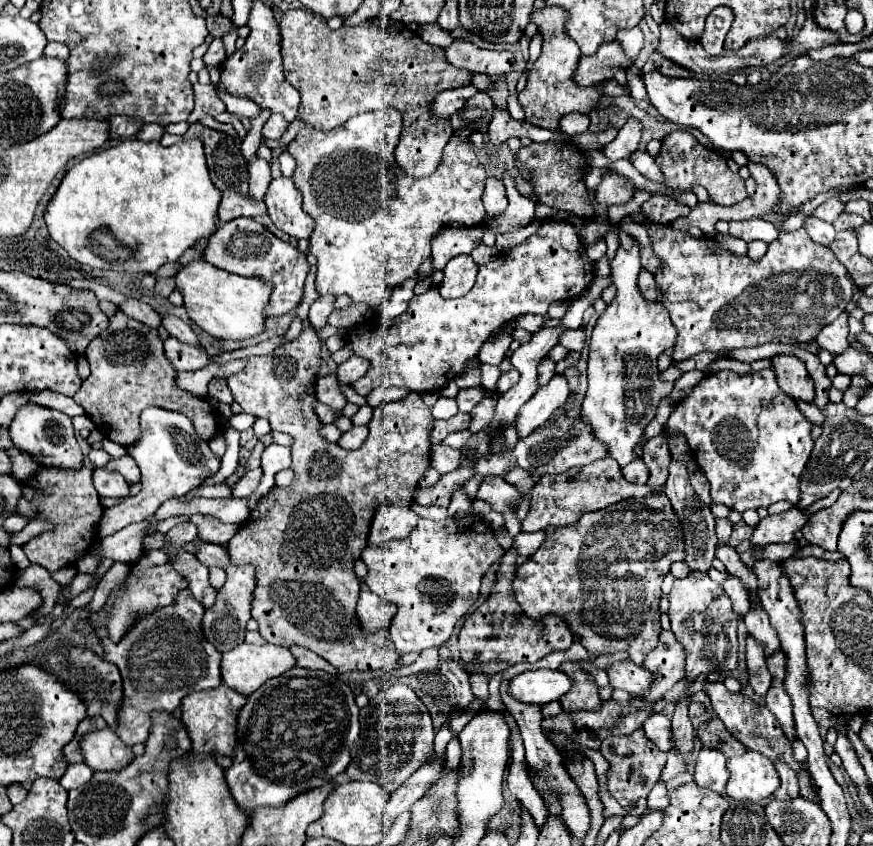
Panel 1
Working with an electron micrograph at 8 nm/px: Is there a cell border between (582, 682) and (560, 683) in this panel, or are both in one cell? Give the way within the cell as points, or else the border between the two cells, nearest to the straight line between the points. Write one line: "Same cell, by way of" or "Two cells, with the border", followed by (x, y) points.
Two cells, with the border (559, 670), (563, 671), (563, 673), (566, 673), (571, 678), (572, 681), (572, 689), (564, 697), (561, 697), (560, 701)

